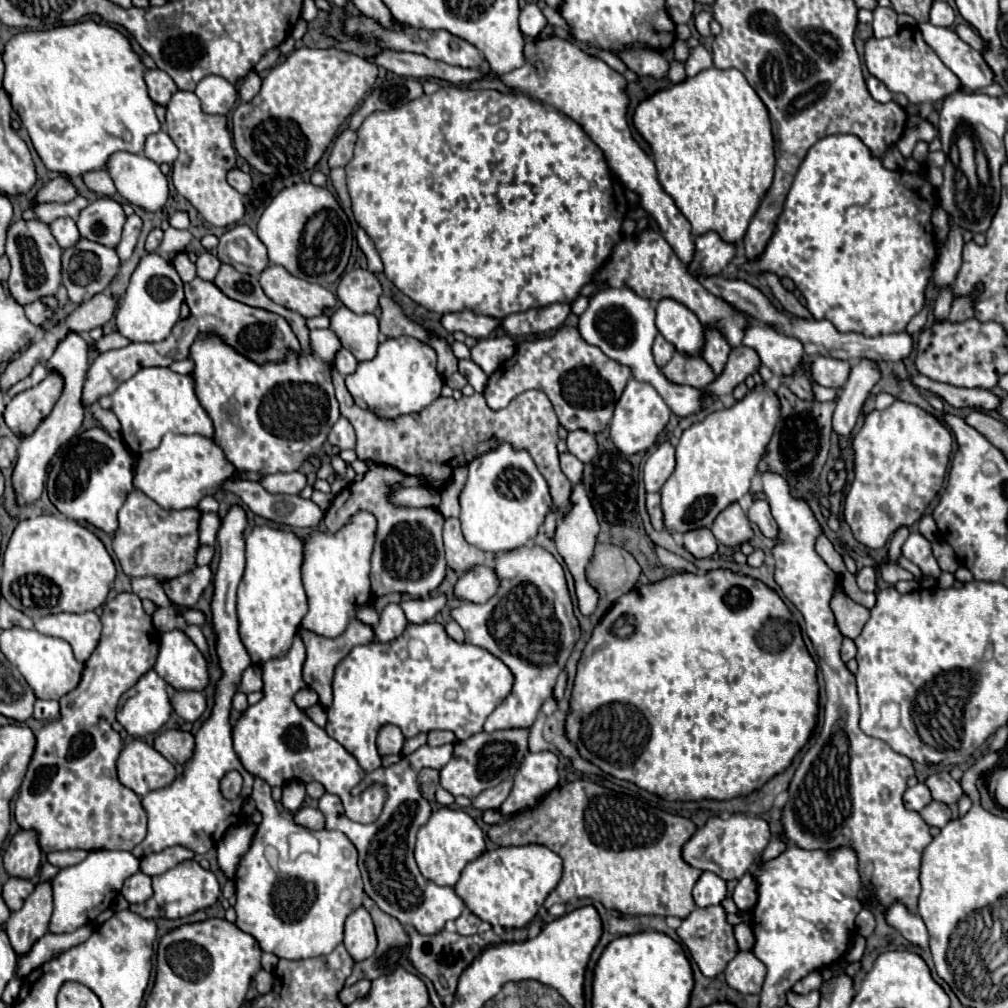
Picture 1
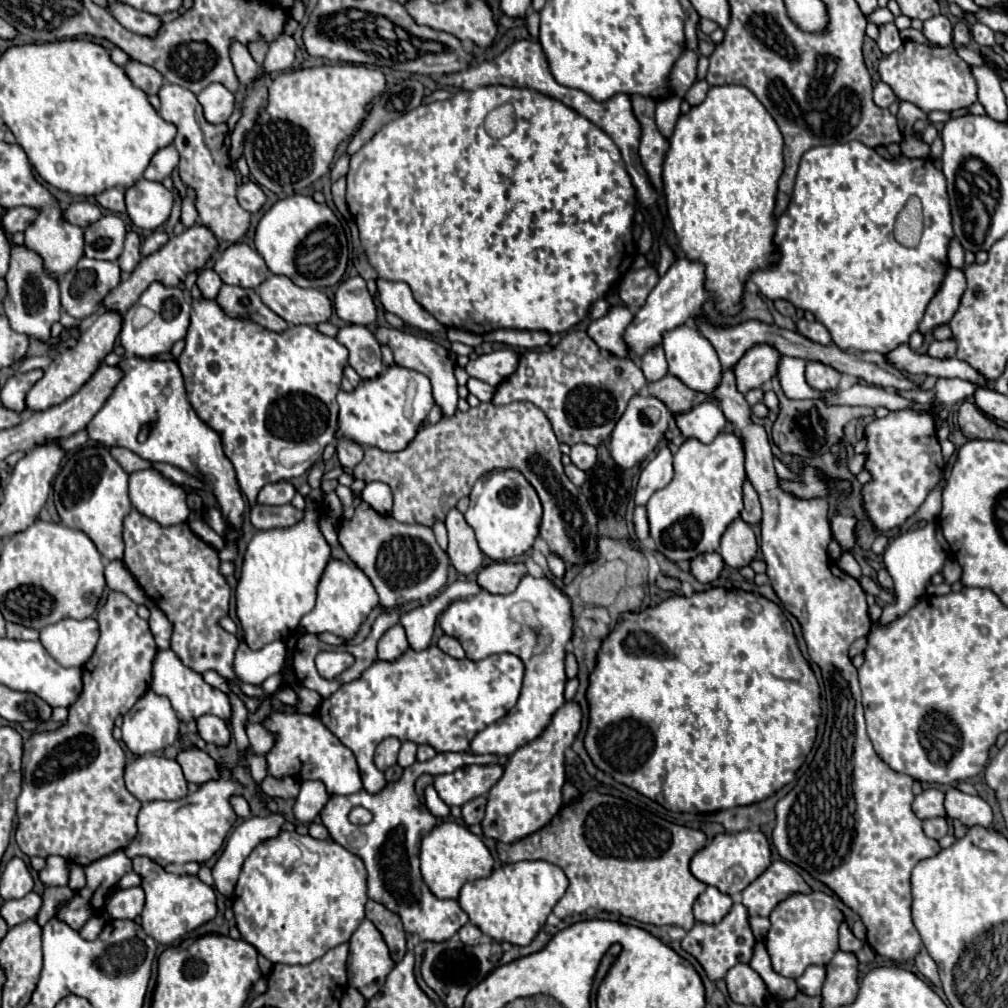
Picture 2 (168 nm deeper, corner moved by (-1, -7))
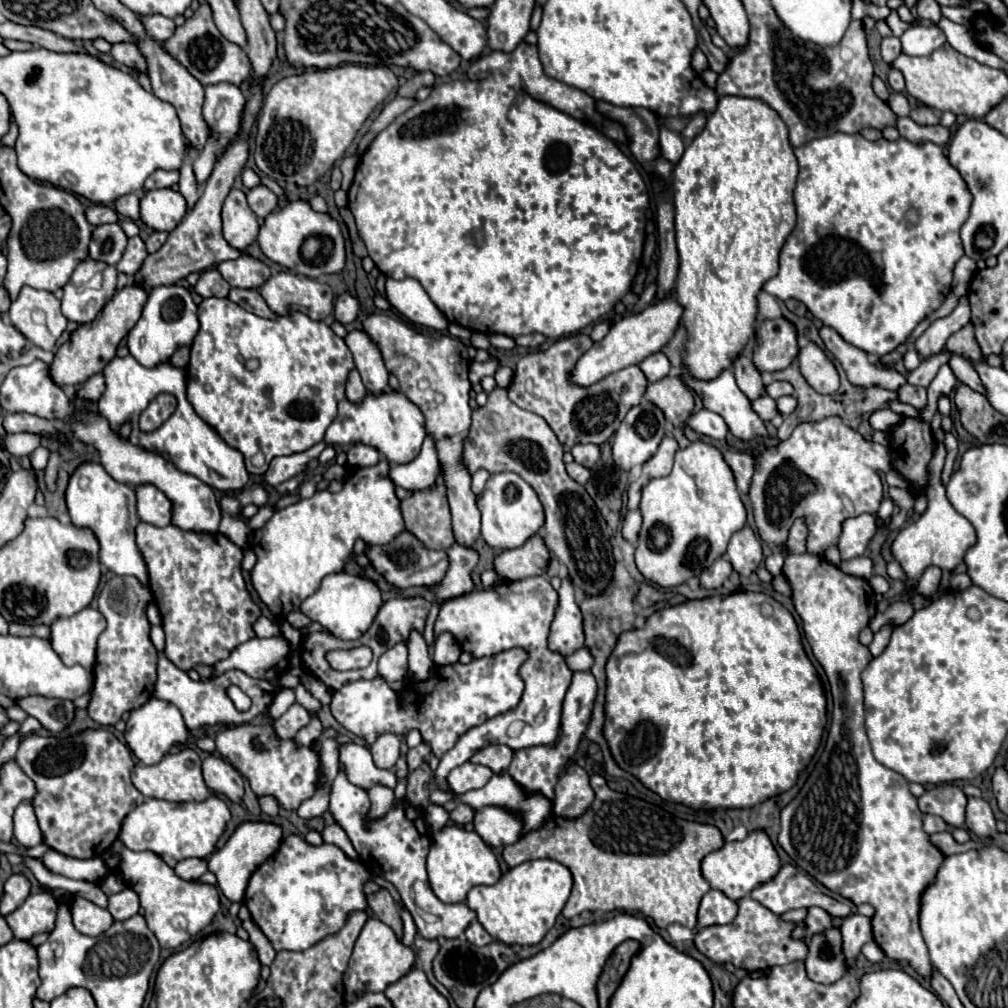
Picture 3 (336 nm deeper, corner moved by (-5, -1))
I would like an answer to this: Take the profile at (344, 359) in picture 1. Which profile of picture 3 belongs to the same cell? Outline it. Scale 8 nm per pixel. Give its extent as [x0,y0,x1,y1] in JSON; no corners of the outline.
[347,370,367,404]

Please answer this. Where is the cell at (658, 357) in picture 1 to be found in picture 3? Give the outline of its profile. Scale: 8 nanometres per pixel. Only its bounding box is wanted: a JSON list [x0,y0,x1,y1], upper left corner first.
[639,352,671,382]

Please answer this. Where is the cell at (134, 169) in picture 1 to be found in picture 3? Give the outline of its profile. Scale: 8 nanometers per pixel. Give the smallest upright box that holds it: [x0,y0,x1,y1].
[141,188,185,232]

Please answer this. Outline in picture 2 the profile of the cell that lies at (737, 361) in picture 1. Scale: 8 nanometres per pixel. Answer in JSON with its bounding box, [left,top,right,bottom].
[733,346,779,394]

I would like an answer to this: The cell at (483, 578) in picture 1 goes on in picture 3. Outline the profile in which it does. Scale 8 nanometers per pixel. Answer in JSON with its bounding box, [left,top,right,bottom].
[495,536,549,580]

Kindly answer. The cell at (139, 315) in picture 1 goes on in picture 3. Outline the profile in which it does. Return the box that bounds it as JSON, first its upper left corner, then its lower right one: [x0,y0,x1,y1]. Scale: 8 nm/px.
[127,286,199,368]

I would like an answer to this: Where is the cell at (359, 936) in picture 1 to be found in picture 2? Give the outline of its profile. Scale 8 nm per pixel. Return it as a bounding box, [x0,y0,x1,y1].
[349,918,393,1000]

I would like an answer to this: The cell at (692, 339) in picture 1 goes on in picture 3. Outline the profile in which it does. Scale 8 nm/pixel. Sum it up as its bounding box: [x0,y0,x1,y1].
[685,372,765,440]

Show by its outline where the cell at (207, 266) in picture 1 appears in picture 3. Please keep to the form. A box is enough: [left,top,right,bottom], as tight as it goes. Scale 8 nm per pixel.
[193,268,231,298]

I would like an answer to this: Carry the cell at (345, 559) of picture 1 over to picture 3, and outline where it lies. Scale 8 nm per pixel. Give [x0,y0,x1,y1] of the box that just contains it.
[299,572,383,640]

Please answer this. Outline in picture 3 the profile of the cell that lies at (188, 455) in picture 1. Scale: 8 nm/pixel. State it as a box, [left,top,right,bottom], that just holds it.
[137,486,171,528]

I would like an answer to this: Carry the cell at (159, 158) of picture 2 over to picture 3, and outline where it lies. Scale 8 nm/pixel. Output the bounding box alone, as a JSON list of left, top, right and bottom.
[143,170,179,192]

